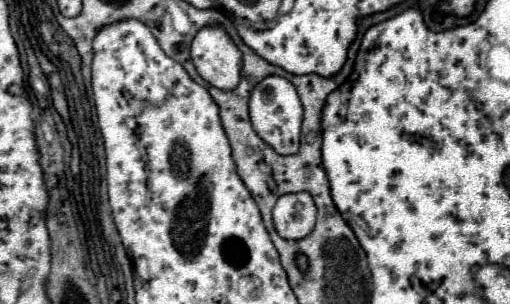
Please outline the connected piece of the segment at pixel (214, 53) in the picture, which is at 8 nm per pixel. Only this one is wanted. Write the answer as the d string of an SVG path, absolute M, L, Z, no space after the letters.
M222 25L202 27L190 45L196 71L214 87L230 91L240 81L242 53Z

